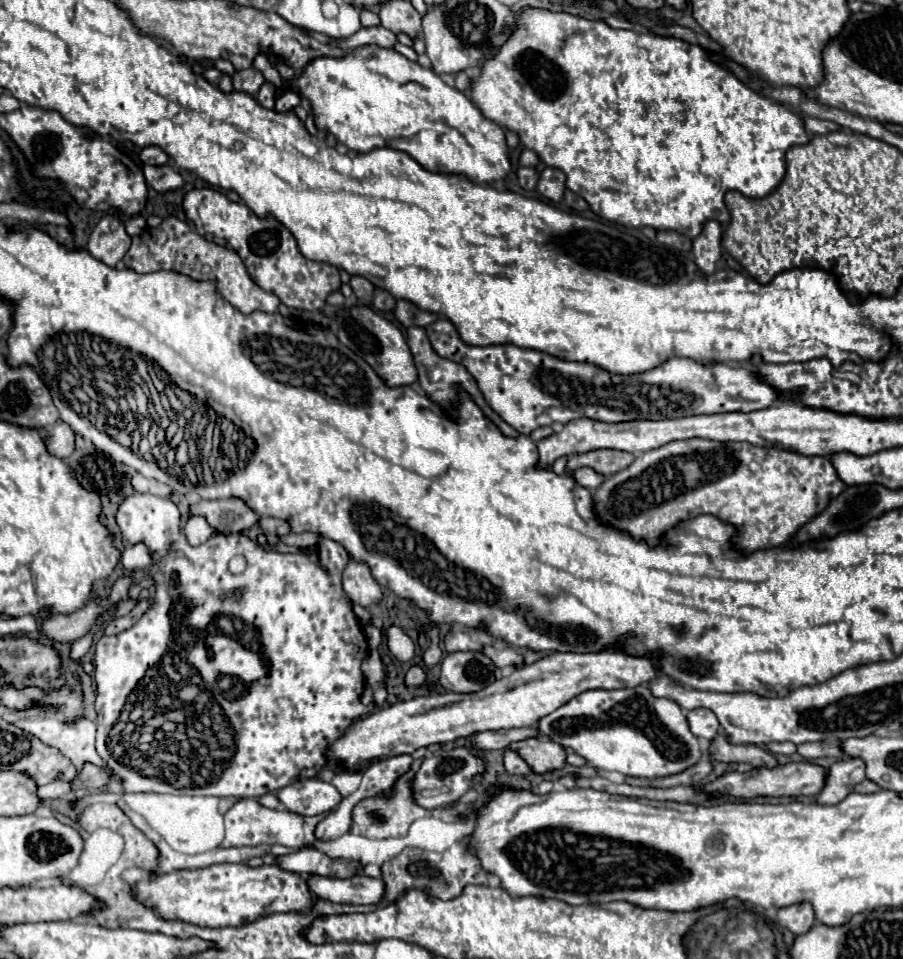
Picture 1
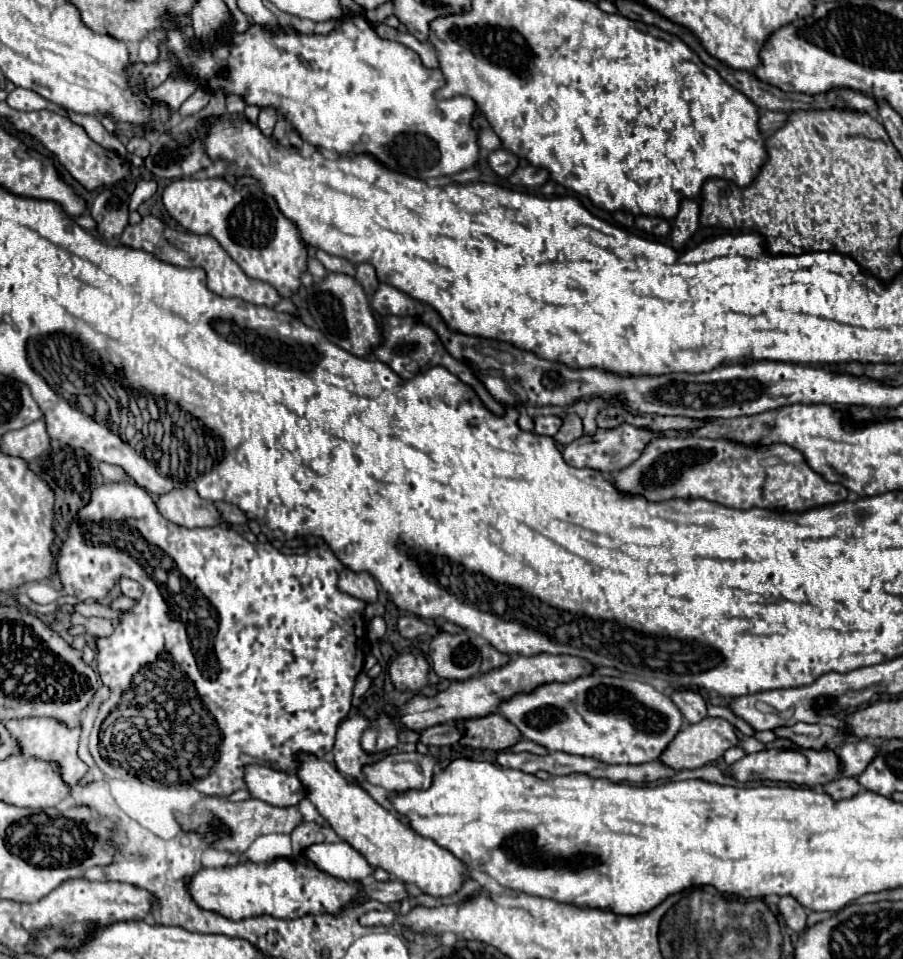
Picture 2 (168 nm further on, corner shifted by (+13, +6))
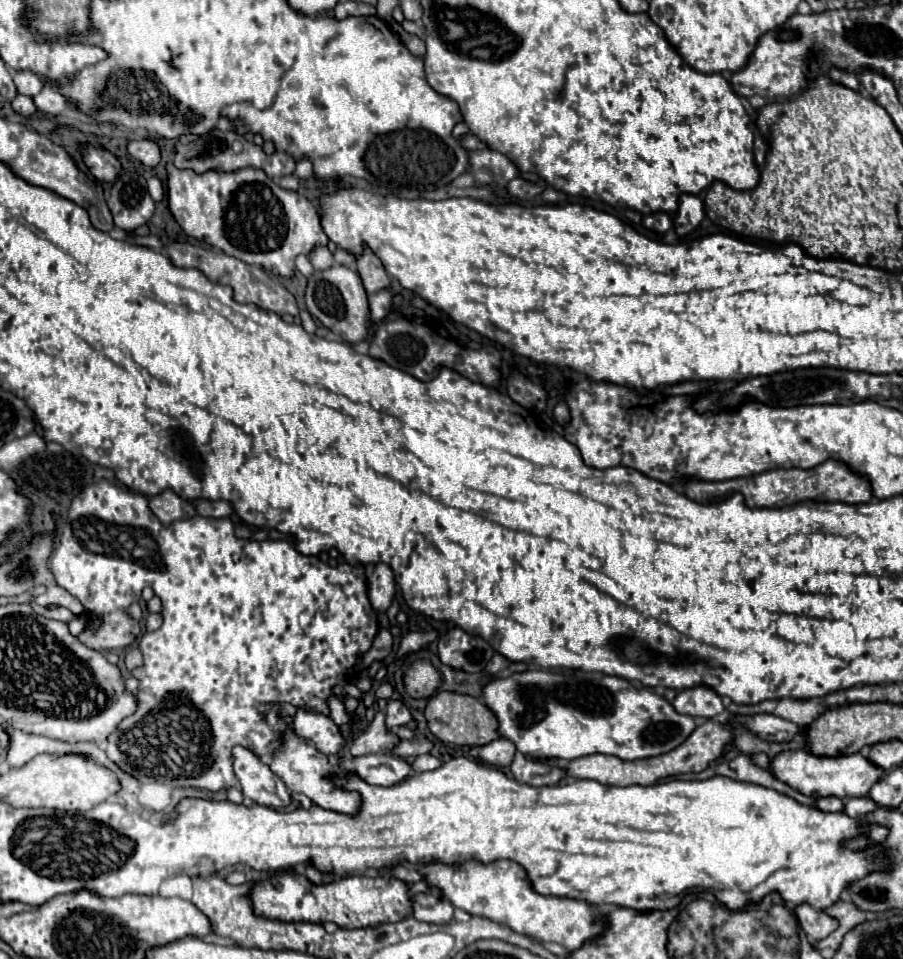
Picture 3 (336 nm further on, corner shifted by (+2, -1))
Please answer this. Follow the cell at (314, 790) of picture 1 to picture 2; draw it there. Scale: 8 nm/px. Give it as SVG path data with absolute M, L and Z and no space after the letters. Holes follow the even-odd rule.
M245 765L243 777L251 797L275 807L297 805L305 797L305 789L295 773L275 771L265 765Z

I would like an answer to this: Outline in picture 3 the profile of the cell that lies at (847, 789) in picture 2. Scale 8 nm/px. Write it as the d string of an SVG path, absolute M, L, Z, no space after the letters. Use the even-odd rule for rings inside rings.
M826 796L826 798L820 798L816 802L816 808L824 810L824 812L842 812L844 810L844 802L836 796Z

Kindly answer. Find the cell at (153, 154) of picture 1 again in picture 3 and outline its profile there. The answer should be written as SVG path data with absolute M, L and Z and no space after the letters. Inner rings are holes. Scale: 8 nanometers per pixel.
M132 140L128 142L128 152L144 166L156 166L160 162L160 148L152 140Z

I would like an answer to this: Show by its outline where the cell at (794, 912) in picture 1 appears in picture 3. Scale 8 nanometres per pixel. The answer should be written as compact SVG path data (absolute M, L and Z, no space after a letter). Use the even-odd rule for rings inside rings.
M808 904L796 906L796 918L798 918L802 930L806 932L806 936L808 936L812 942L826 938L826 936L838 926L836 920L830 918L826 912L814 910L814 908L808 906Z

